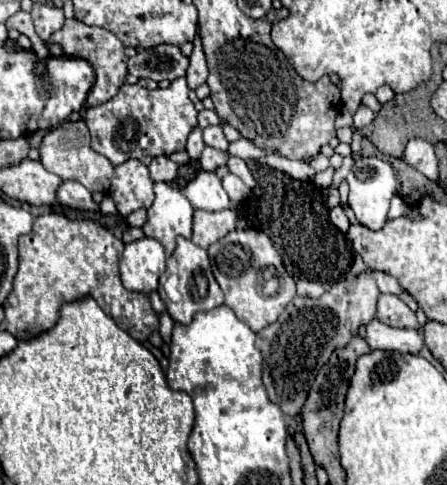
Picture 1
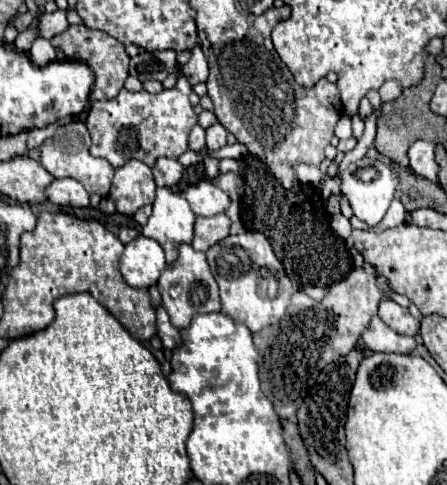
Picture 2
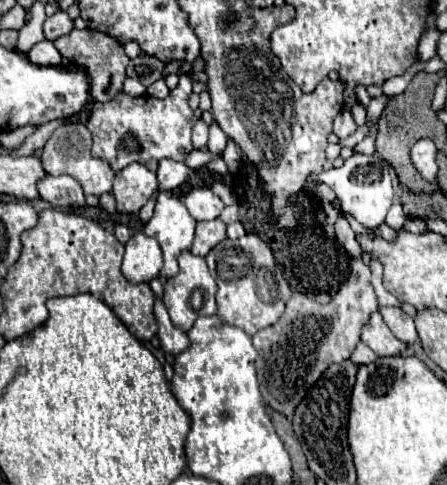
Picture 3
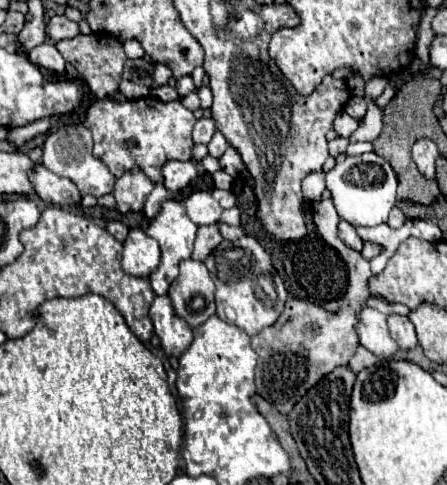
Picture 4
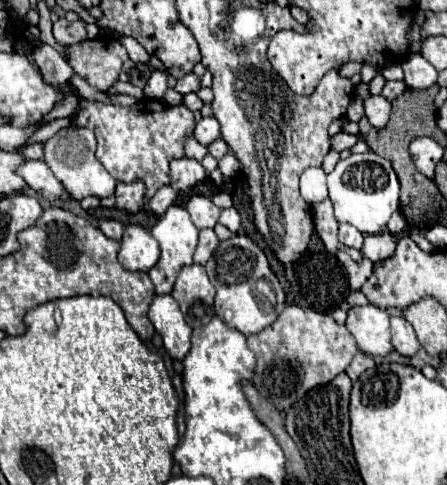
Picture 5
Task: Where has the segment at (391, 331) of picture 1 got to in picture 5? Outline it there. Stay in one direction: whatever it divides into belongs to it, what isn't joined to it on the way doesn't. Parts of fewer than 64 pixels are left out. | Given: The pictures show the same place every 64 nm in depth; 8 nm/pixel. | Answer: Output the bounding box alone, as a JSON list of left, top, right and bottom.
[346,304,392,356]

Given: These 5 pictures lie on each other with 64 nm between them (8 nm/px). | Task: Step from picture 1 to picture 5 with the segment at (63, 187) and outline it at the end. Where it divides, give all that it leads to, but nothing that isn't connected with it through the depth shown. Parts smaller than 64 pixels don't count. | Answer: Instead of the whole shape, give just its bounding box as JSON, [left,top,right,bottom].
[16,158,68,200]

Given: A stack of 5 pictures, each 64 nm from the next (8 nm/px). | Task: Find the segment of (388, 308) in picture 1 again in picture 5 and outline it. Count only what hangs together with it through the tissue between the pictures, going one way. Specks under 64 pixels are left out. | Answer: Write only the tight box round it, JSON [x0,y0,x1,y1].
[390,316,420,358]

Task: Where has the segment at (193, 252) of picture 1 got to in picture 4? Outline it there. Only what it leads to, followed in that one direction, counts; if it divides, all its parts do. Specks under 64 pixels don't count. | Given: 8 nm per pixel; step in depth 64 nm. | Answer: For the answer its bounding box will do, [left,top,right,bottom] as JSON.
[168,260,216,328]

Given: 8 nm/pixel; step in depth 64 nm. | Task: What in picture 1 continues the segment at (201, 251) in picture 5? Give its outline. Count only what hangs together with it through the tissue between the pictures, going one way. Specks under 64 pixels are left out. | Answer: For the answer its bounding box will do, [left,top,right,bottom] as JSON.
[192,210,236,248]

